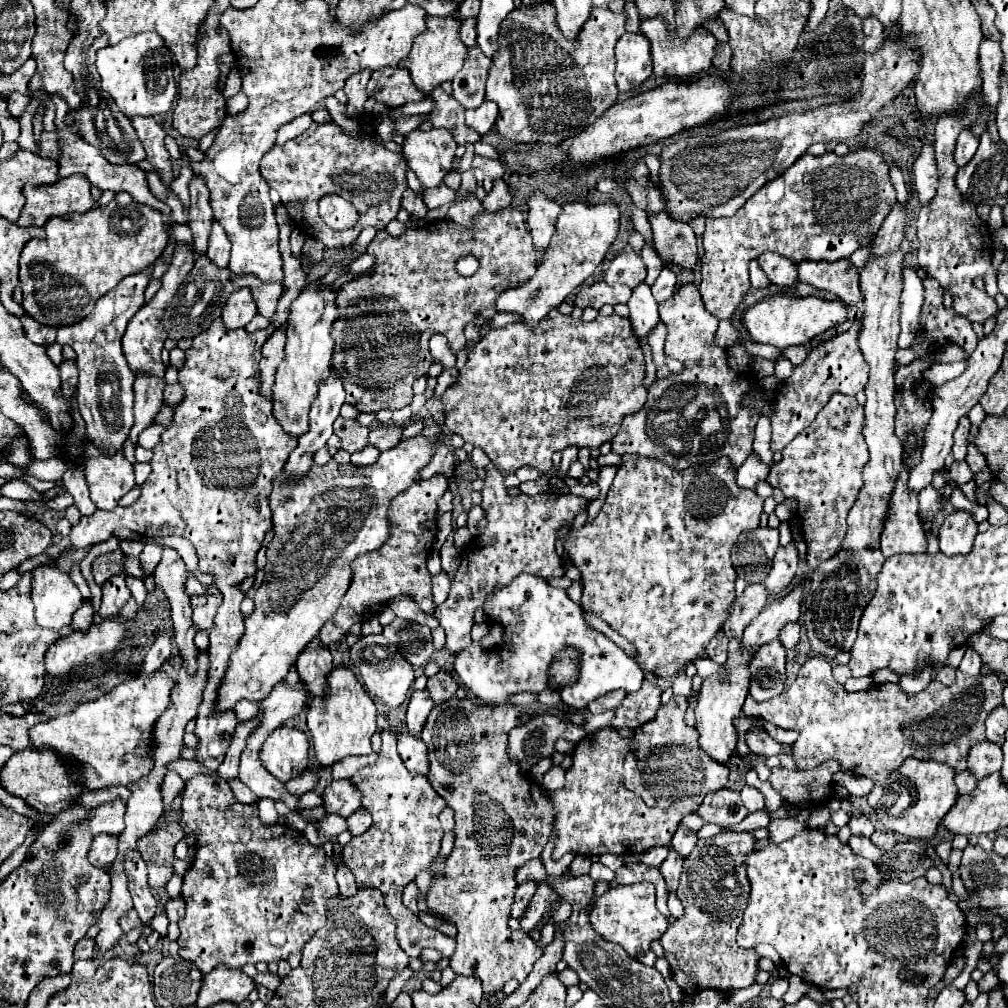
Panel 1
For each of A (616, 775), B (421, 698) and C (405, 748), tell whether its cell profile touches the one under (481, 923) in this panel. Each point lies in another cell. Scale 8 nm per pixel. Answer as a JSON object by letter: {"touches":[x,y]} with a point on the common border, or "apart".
{"A":{"touches":[554,809]},"B":{"touches":[426,720]},"C":{"touches":[427,754]}}

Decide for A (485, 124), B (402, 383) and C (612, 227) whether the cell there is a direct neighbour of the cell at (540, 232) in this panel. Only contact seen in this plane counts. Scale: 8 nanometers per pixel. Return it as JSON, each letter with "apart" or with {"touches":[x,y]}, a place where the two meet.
{"A":"apart","B":{"touches":[530,235]},"C":{"touches":[554,230]}}

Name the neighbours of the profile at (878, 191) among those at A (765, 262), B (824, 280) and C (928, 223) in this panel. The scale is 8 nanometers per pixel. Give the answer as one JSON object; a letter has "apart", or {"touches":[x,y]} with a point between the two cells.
{"A":{"touches":[777,253]},"B":{"touches":[822,260]},"C":"apart"}

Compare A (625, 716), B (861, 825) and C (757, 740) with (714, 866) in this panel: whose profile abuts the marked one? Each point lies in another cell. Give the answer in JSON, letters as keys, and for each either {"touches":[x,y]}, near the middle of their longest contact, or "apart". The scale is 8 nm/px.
{"A":"apart","B":"apart","C":"apart"}

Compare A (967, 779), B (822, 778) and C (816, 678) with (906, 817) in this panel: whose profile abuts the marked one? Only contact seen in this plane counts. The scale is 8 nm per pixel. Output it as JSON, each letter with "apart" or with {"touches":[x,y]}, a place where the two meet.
{"A":{"touches":[956,784]},"B":"apart","C":{"touches":[921,759]}}

